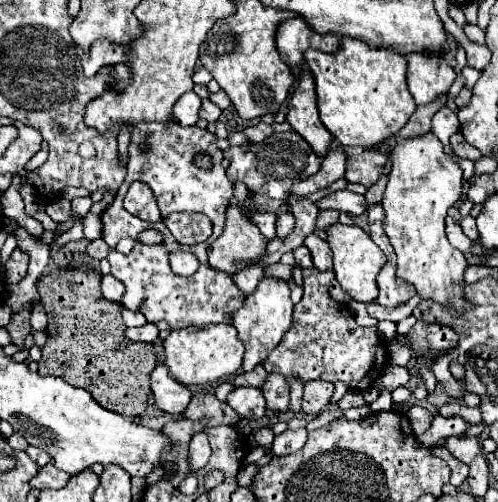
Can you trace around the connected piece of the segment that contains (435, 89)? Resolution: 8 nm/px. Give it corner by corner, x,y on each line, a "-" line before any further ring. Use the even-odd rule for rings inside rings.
407,53
407,89
417,105
435,101
449,91
455,71
439,55

